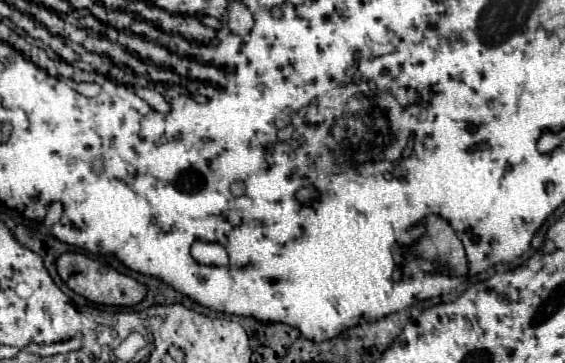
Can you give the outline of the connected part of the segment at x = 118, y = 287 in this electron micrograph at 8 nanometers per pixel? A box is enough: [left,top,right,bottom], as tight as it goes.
[56,251,146,307]

